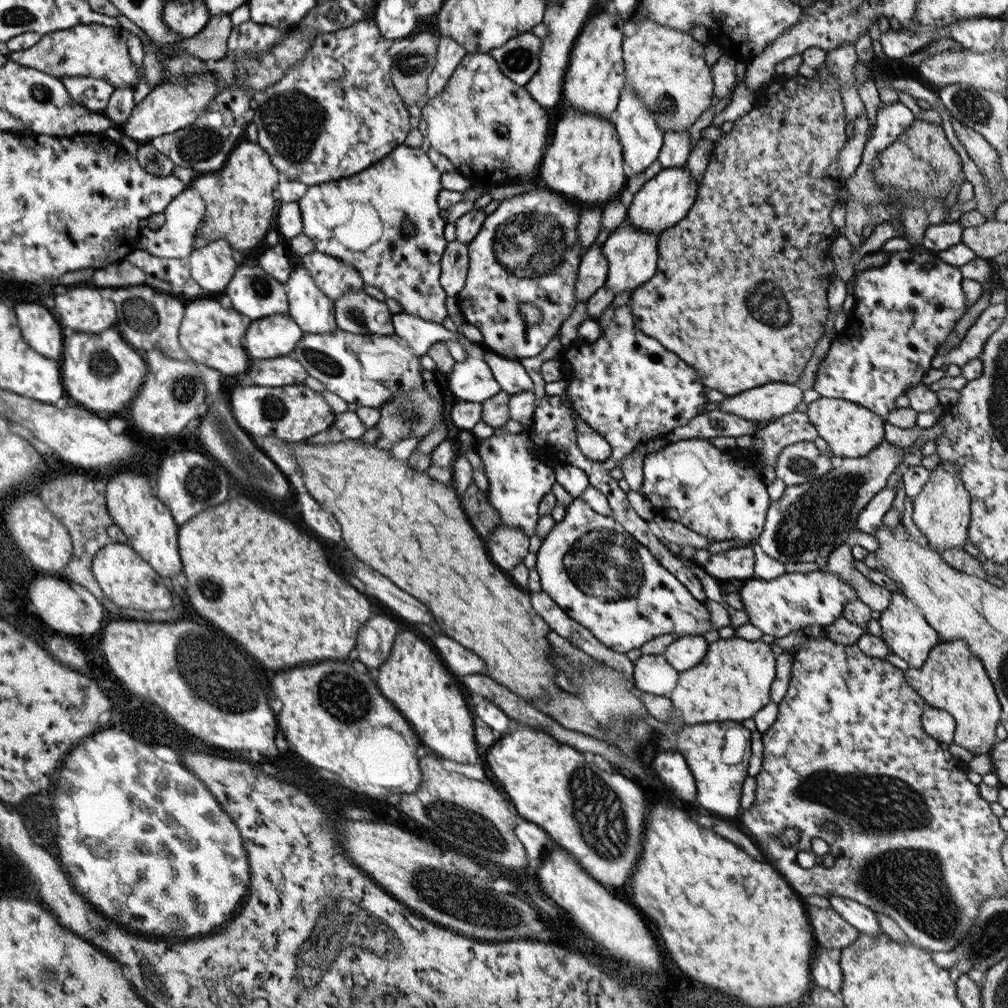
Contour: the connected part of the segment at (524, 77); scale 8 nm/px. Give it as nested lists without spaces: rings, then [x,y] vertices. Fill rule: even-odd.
[[[531,31],[520,33],[507,43],[498,48],[493,48],[487,53],[496,60],[497,67],[520,86],[524,86],[540,66],[541,37],[532,34]]]

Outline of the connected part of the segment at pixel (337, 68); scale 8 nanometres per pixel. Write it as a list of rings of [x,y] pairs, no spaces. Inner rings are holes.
[[[365,18],[352,26],[330,33],[322,33],[311,42],[302,60],[293,64],[285,72],[282,79],[270,88],[264,89],[263,92],[260,91],[250,96],[251,100],[256,102],[254,118],[251,122],[256,124],[256,130],[258,131],[257,144],[269,154],[272,165],[280,172],[283,179],[287,181],[298,180],[311,187],[328,181],[339,180],[340,178],[352,177],[357,173],[363,172],[368,166],[380,162],[384,156],[389,155],[396,147],[405,143],[406,136],[411,130],[411,116],[407,110],[408,106],[403,104],[402,97],[398,94],[391,79],[393,56],[390,56],[388,50],[390,50],[393,42],[394,39],[382,36],[374,20]]]

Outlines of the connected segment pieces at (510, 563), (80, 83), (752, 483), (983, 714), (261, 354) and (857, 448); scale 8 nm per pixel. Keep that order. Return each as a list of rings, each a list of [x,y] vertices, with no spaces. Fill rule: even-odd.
[[[495,527],[486,544],[490,558],[506,574],[523,562],[528,554],[528,535],[511,527]]]
[[[65,76],[61,81],[72,100],[94,113],[102,114],[114,90],[109,82],[94,77]]]
[[[689,438],[675,443],[669,442],[665,447],[643,458],[643,483],[639,492],[650,500],[657,514],[680,522],[710,540],[740,540],[751,545],[762,534],[771,503],[767,485],[762,479],[758,465],[748,455],[737,450],[718,449],[709,439]]]
[[[963,640],[940,642],[929,654],[920,668],[905,670],[906,682],[931,708],[944,710],[953,716],[956,721],[954,743],[973,755],[989,754],[995,745],[996,726],[1001,721],[1001,704],[983,663]]]
[[[271,314],[263,319],[251,321],[244,335],[244,348],[250,359],[271,359],[290,355],[302,340],[305,332],[288,314]]]
[[[822,398],[812,401],[805,412],[811,423],[835,454],[836,458],[862,458],[874,450],[884,436],[884,422],[876,413],[842,398]]]

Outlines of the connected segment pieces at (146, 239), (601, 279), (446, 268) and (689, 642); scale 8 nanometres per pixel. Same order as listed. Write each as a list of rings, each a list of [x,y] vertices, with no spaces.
[[[189,186],[168,204],[163,213],[165,223],[160,227],[160,230],[153,232],[147,227],[142,229],[142,239],[139,241],[138,249],[160,258],[188,259],[188,256],[193,251],[192,246],[204,220],[205,202],[195,187]]]
[[[592,244],[581,255],[579,273],[575,284],[577,303],[588,300],[598,288],[605,286],[607,279],[607,260],[603,248]]]
[[[454,240],[448,242],[441,258],[440,284],[447,296],[456,297],[461,292],[469,267],[469,251],[466,244]]]
[[[684,635],[673,641],[663,655],[678,672],[684,672],[700,664],[706,652],[708,642],[703,635]]]

